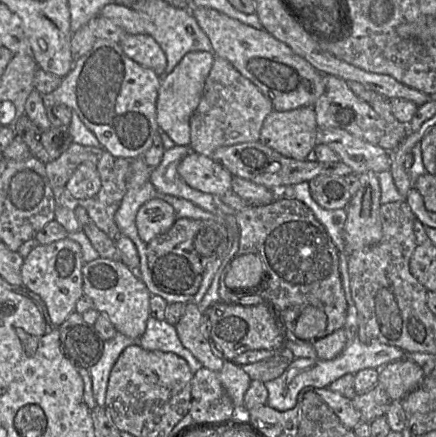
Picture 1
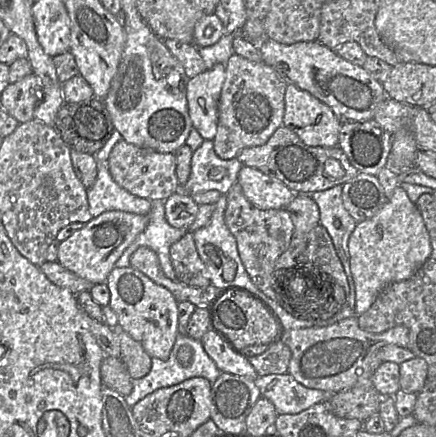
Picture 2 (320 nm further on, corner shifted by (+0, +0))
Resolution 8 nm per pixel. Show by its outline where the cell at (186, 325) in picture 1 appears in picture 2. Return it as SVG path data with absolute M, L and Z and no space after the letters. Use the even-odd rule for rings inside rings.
M213 330L207 331L201 343L209 357L222 373L229 373L255 380L258 376L248 357L238 353L230 343Z

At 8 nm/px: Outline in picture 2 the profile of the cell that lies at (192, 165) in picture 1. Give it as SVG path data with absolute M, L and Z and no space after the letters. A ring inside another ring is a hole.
M244 165L238 172L237 182L246 198L261 209L285 208L298 194L278 179Z

